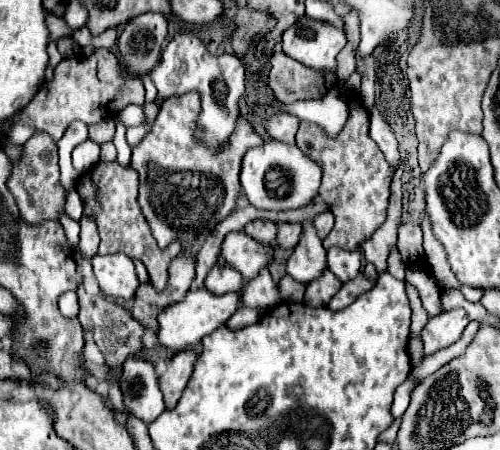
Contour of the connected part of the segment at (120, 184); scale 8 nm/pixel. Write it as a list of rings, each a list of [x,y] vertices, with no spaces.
[[[96,162],[90,170],[80,174],[80,178],[76,180],[76,190],[84,206],[82,214],[92,218],[98,226],[98,234],[100,234],[98,254],[104,256],[104,254],[122,252],[128,258],[142,260],[148,270],[152,286],[158,292],[162,292],[168,284],[168,266],[178,254],[184,252],[184,248],[176,240],[166,250],[158,250],[158,244],[152,238],[150,226],[138,206],[138,172],[130,166],[120,166],[118,162],[108,162],[108,164]]]

